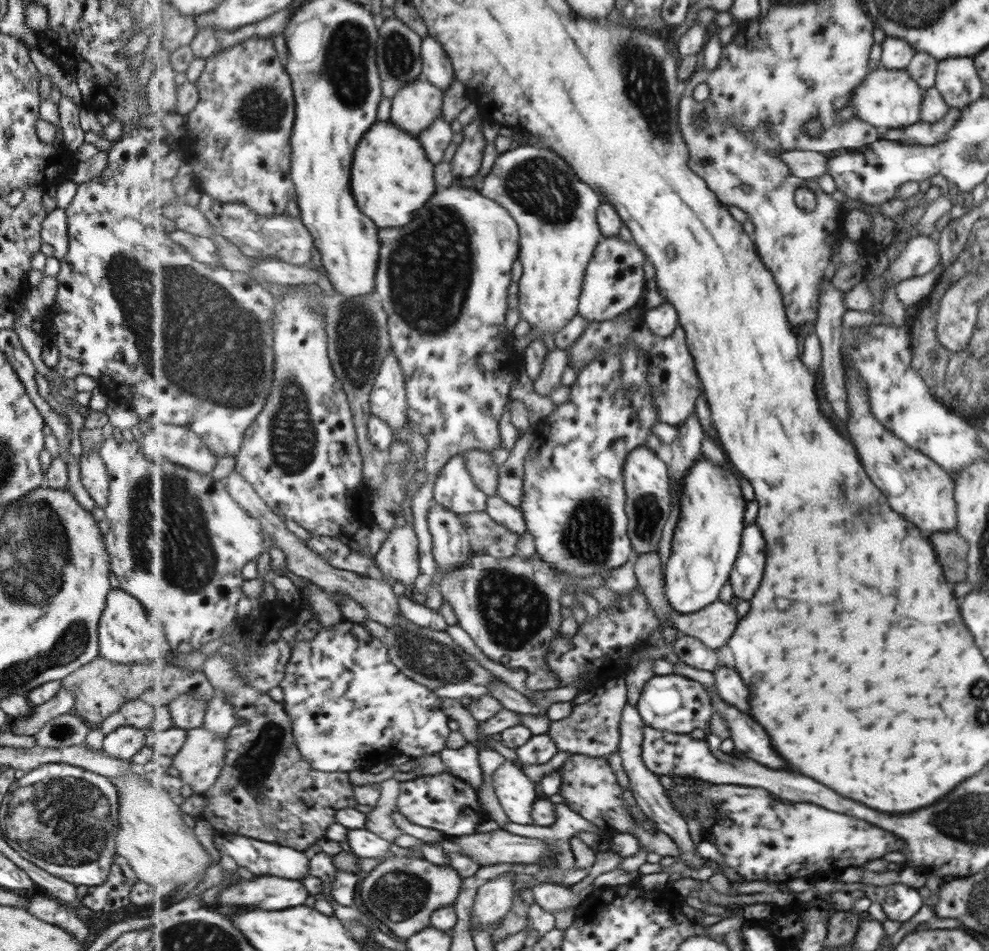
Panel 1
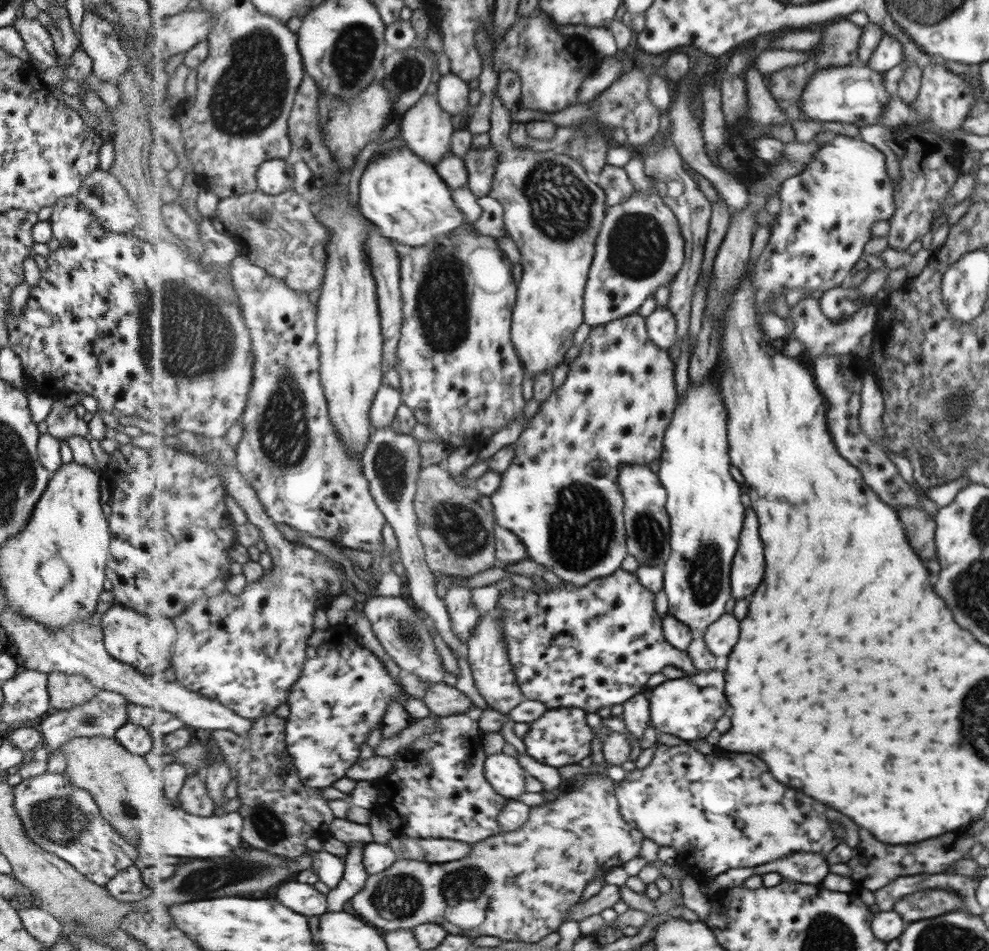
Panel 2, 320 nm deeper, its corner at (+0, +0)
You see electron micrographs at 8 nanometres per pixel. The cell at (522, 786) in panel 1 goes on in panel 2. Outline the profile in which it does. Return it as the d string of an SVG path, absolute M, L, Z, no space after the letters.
M506 752L488 755L484 773L494 789L509 800L517 800L525 792L528 770L513 755Z

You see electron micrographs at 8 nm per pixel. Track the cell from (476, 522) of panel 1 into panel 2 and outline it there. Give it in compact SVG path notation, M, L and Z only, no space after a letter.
M443 464L426 465L420 476L419 490L414 502L419 519L418 533L426 550L426 561L434 574L472 577L483 570L493 568L498 559L496 555L496 526L498 524L492 499L481 494L475 486L465 488L457 484L457 480Z

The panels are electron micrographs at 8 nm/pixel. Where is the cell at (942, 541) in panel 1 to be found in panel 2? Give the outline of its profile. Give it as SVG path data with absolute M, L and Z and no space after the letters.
M905 507L897 509L901 522L905 527L905 534L908 535L909 542L912 543L913 550L921 558L928 561L935 558L934 547L934 520L927 515L923 508Z

